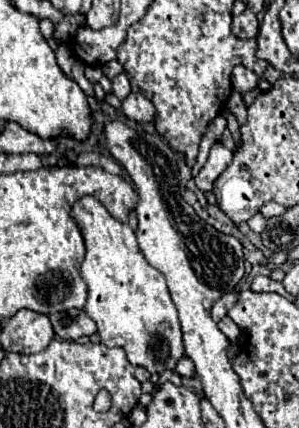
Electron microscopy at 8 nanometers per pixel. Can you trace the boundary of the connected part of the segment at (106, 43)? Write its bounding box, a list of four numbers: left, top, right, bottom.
[74,23,128,65]

